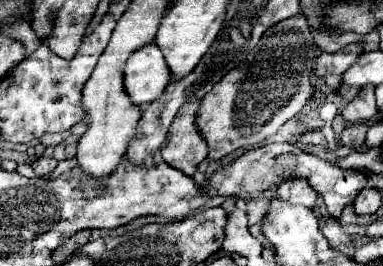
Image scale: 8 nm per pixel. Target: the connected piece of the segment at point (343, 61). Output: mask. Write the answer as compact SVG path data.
M353 43L353 45L347 45L343 47L341 51L335 51L335 53L321 53L319 59L317 59L317 69L315 73L319 77L325 79L325 83L331 87L331 89L337 89L339 87L339 77L341 73L345 73L345 69L355 63L355 59L361 55L361 45L359 43Z

